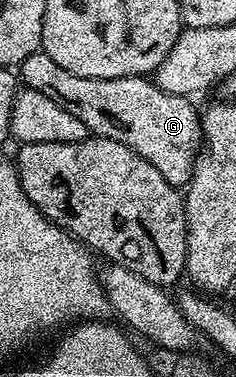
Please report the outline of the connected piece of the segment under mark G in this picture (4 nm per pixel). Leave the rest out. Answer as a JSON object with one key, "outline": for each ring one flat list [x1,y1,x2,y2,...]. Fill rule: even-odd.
{"outline":[[42,51,25,58,17,66,17,73,26,88,41,91,57,107,65,107,69,115,81,119,88,134,125,143,125,147,137,151,141,159,153,163,165,175,169,184,183,187,191,180,195,158,204,142,201,113,191,106,192,98,169,95,146,76,97,79,73,75]]}

